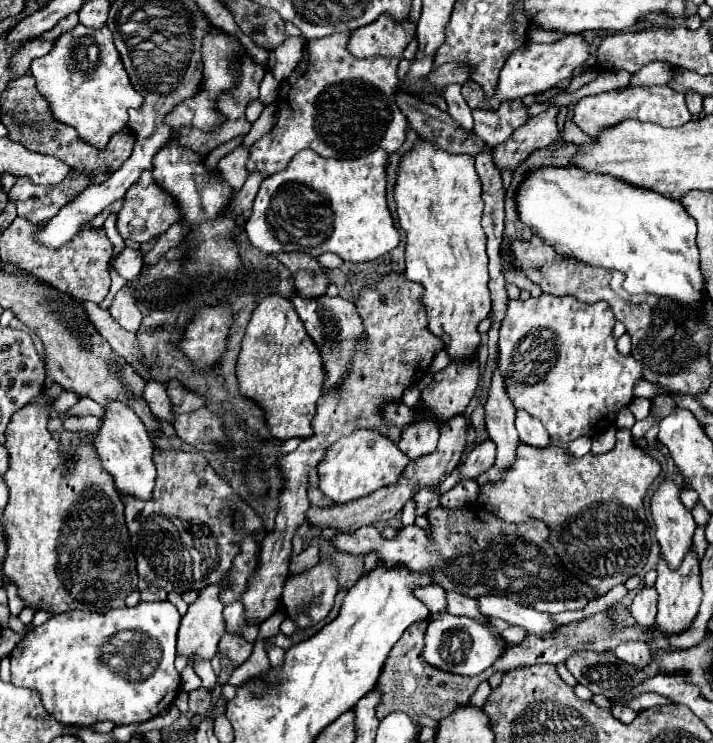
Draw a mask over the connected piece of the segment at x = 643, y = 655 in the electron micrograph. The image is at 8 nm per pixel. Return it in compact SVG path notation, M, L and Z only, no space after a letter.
M629 640L629 642L621 642L617 648L615 648L615 654L617 658L625 660L625 662L631 662L639 668L643 668L651 654L649 654L649 644L647 642L641 642L641 640Z

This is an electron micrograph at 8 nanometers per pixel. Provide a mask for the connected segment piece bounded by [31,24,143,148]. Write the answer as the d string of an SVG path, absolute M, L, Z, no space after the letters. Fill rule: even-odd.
M77 24L73 30L61 34L49 54L31 62L31 74L37 80L37 90L49 102L55 120L73 126L85 142L97 148L105 148L111 134L125 128L127 110L139 108L143 102L143 96L129 84L121 56L115 50L113 36L107 26L93 30ZM65 44L83 44L87 48L75 52L63 50L57 54L57 48Z

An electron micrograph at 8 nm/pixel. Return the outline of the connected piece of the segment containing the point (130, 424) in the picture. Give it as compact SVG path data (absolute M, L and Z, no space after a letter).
M107 400L105 416L101 418L101 428L91 436L97 460L101 462L101 468L105 468L113 476L117 490L123 494L133 494L143 500L151 498L151 490L155 484L155 466L151 460L153 444L141 418L133 410L129 410L129 406L117 400Z

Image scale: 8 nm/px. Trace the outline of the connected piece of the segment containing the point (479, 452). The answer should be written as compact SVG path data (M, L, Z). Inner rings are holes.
M485 440L469 452L469 456L461 468L461 478L477 478L485 470L489 470L493 466L493 462L495 462L495 442Z

